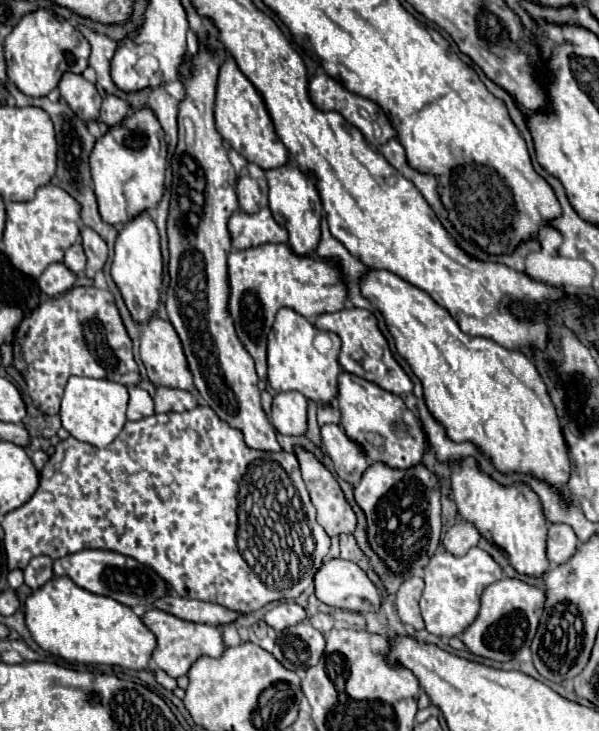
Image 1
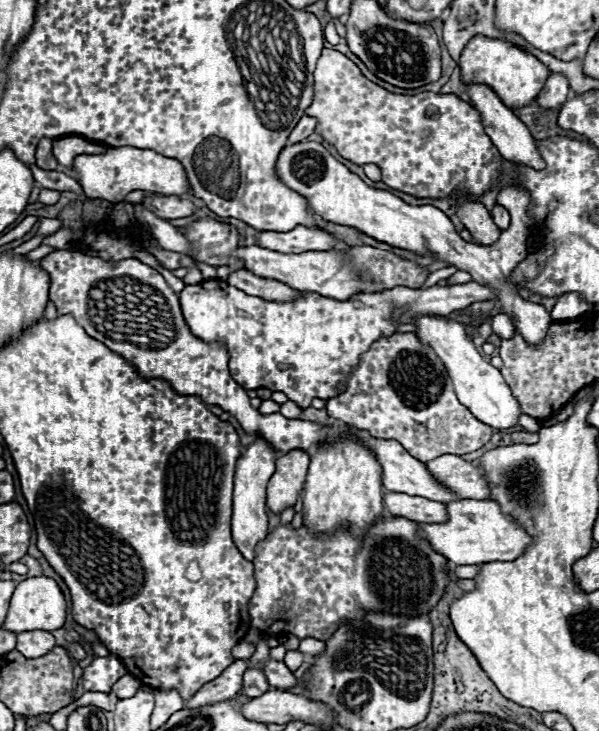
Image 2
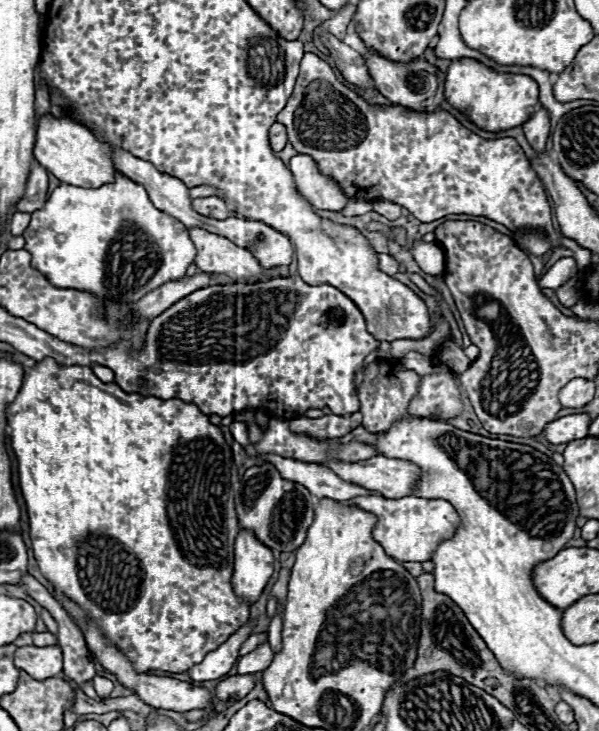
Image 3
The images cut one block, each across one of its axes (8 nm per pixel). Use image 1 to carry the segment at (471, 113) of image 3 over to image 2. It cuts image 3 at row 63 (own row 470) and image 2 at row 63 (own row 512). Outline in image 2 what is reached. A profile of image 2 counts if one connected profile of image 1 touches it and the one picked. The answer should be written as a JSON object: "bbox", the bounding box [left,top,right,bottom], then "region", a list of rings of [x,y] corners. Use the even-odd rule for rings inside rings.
{"bbox":[460,36,550,108],"region":[[[474,36],[466,44],[460,58],[460,72],[464,82],[486,82],[486,86],[490,86],[510,108],[528,106],[550,76],[550,70],[538,58],[534,58],[534,54],[514,46],[508,40],[494,40],[486,36]]]}

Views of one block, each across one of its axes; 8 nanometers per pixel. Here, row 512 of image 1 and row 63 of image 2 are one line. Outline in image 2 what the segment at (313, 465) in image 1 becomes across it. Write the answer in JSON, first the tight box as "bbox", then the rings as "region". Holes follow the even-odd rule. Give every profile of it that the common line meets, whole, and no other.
{"bbox":[306,50,502,198],"region":[[[322,50],[314,70],[316,94],[306,114],[318,118],[316,132],[324,136],[326,142],[334,144],[340,156],[346,160],[364,166],[364,164],[378,164],[382,170],[382,182],[390,188],[402,190],[416,198],[446,198],[452,192],[458,196],[472,196],[480,198],[480,194],[492,190],[496,180],[502,174],[502,158],[486,136],[484,126],[480,122],[480,114],[456,94],[434,94],[434,92],[420,92],[414,96],[392,94],[382,86],[370,82],[360,68],[346,58],[342,52],[336,50]],[[430,130],[428,138],[422,138],[420,132]]]}

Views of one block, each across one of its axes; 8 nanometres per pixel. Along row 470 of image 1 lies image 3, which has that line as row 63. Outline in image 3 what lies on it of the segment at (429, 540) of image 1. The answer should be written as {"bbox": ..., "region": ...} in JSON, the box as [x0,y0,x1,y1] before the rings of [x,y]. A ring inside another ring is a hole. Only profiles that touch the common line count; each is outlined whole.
{"bbox":[364,50,444,112],"region":[[[374,50],[364,52],[364,60],[372,78],[374,88],[386,96],[392,104],[400,104],[412,110],[434,112],[444,100],[444,78],[440,77],[440,70],[426,62],[426,58],[414,58],[410,62],[390,62],[382,54]]]}

